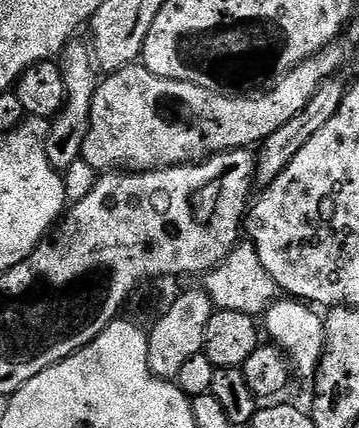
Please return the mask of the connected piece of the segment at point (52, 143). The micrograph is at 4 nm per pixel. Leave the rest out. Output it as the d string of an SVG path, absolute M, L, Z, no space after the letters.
M89 43L67 44L60 57L64 82L66 83L66 105L62 113L49 121L50 129L47 134L47 156L55 171L64 174L74 162L82 159L84 150L84 138L88 138L88 126L90 125L90 111L92 110L92 98L96 94L100 83L100 72L92 59L92 48Z

